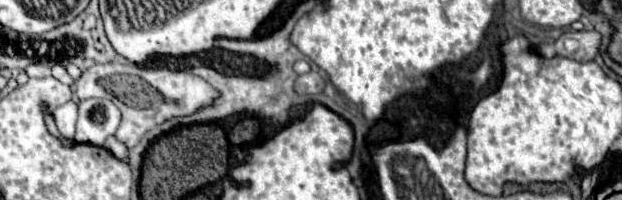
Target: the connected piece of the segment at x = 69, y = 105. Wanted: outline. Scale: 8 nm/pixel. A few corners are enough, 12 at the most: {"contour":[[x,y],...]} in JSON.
{"contour":[[73,101],[53,111],[61,135],[73,139],[77,105]]}

